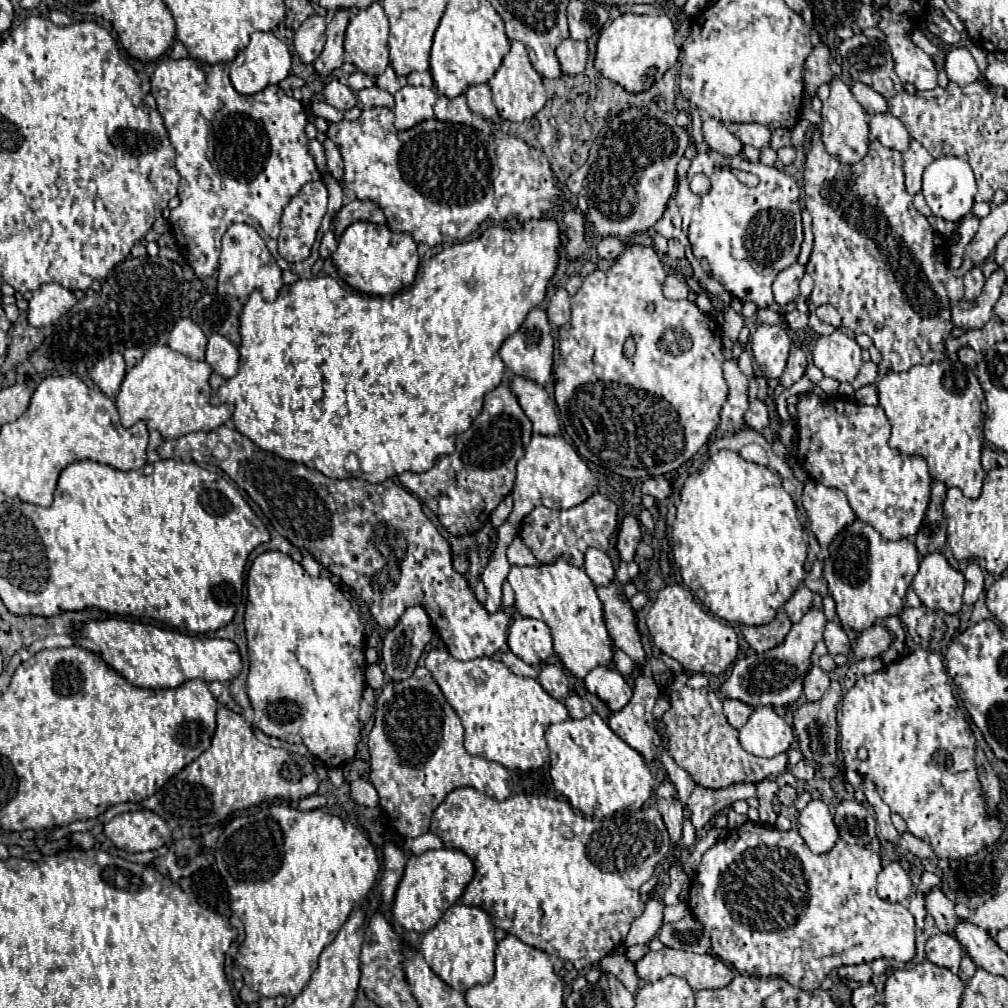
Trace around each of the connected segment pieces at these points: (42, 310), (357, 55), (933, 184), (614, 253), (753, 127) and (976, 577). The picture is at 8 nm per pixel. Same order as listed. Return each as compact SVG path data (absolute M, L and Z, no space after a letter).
M60 284L40 286L30 300L28 322L36 328L50 326L58 322L74 306L74 302L76 296Z
M380 2L358 10L346 28L344 48L352 62L368 76L378 76L390 64L388 18Z
M940 156L936 158L926 170L922 180L922 194L932 210L934 216L940 216L948 222L960 222L964 216L972 212L974 194L976 194L976 180L970 164L956 156Z
M608 236L608 238L602 238L602 242L598 244L598 256L604 260L616 260L624 252L624 248L626 244L620 238Z
M730 124L728 130L742 142L754 148L764 148L770 144L770 130L762 124Z
M970 562L964 576L966 576L964 602L968 606L972 606L978 600L978 596L982 594L982 590L984 590L984 574L982 574L982 570L980 570L980 566L976 562Z

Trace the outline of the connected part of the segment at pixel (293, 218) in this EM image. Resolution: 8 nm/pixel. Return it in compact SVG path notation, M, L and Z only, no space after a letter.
M324 180L312 181L304 184L290 200L290 204L284 208L282 214L282 232L278 237L278 252L288 262L302 262L310 256L312 244L314 244L317 231L321 225L325 211L326 184Z

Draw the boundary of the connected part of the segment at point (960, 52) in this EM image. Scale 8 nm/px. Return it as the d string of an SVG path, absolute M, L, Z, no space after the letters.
M952 48L946 54L946 74L952 82L956 82L958 86L966 86L970 82L976 82L982 72L976 64L976 60L972 58L968 48Z

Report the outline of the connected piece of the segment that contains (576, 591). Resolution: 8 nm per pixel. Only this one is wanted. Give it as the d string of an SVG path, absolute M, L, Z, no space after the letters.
M564 556L556 564L538 568L512 566L508 582L516 592L516 612L526 618L538 618L550 626L554 652L574 678L586 678L594 666L614 668L614 642L608 634L602 602L594 582L582 568L572 566Z

